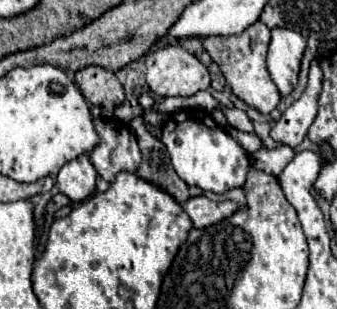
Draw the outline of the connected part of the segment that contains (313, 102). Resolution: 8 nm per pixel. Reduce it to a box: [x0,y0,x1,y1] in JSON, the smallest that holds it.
[271,57,321,147]

